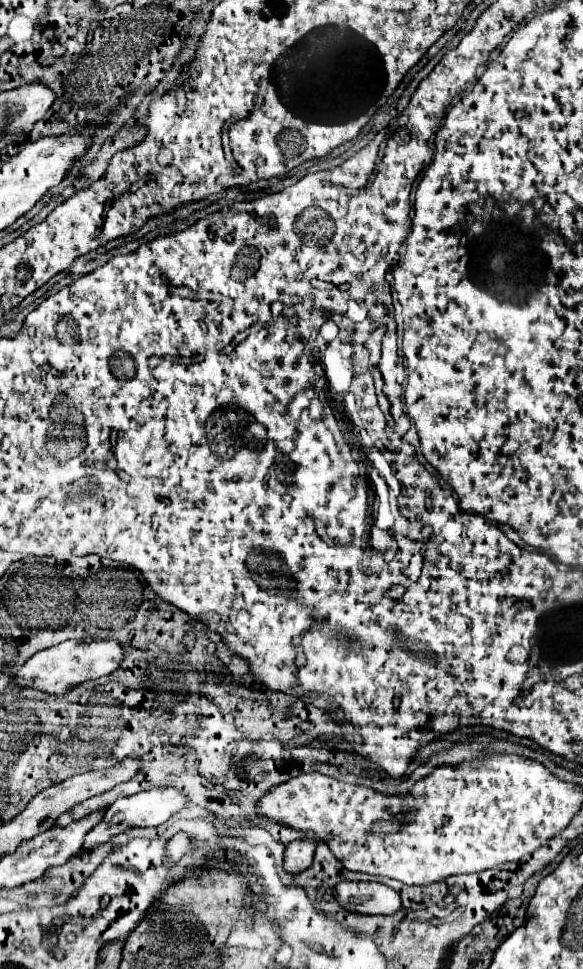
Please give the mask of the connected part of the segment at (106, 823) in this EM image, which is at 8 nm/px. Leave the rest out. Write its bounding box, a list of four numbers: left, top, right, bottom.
[84,788,186,850]

